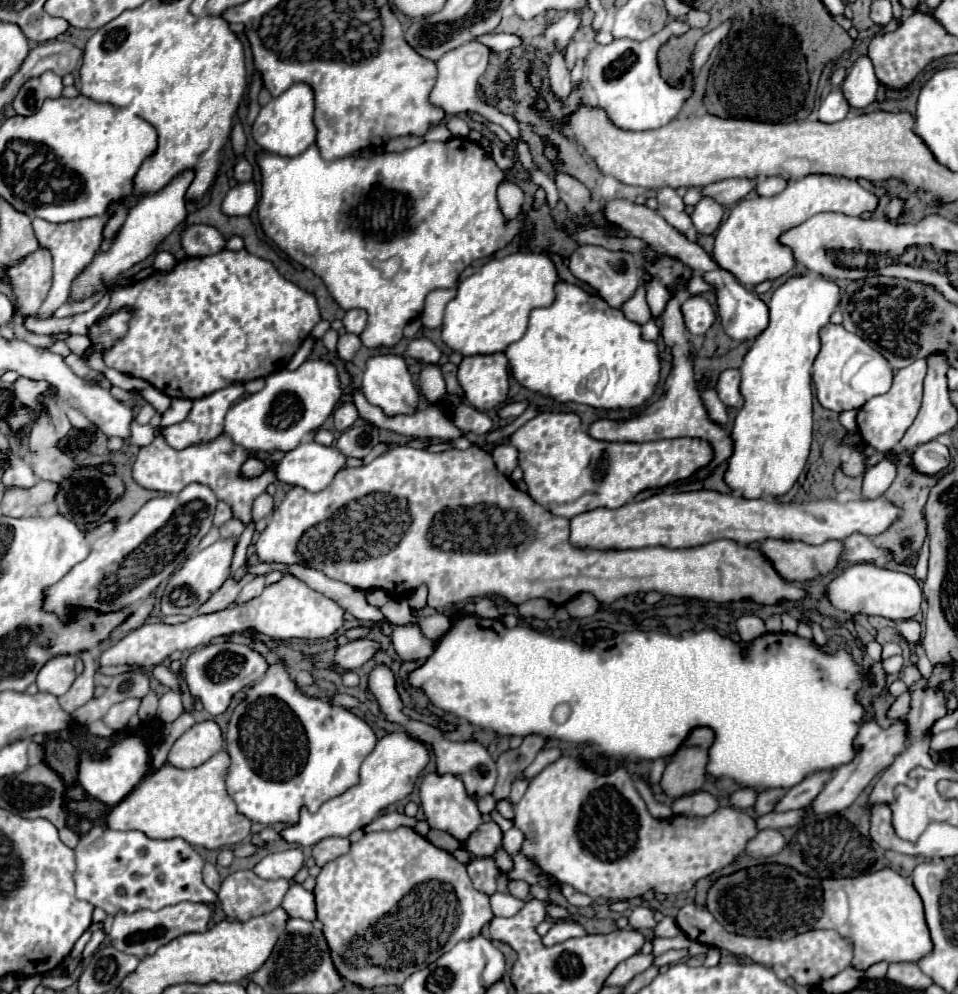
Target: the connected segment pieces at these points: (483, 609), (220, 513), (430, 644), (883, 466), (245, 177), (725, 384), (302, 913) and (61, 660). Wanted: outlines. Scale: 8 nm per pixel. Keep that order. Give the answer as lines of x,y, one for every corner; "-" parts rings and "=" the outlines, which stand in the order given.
482,598
478,604
476,604
476,612
474,612
478,618
500,618
496,606
488,600
488,598
=
218,502
218,508
216,508
216,516
214,516
214,526
222,526
224,522
228,522
232,518
232,510
228,504
224,502
=
390,624
390,630
392,630
390,634
392,646
402,662
424,662
434,652
436,640
426,638
420,626
=
886,458
880,464
872,466
864,476
862,496
864,498
880,498
886,492
886,488
892,484
894,476
896,476
896,462
892,458
=
240,160
236,166
234,166
234,178
238,182
250,182
252,180
252,166
248,160
=
724,370
718,376
716,392
728,408
742,408
744,400
740,394
740,372
738,370
=
292,884
288,894
284,896
282,908
294,916
304,920
316,920
316,906
314,906
314,894
304,890
300,884
=
56,656
52,658
36,678
40,692
50,692
54,696
62,696
70,690
74,684
76,672
74,672
74,656

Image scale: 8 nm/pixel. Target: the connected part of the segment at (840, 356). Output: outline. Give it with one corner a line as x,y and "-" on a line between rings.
826,324
820,330
822,348
820,354
814,360
812,368
812,380
816,386
818,402
834,412
844,410
858,410
862,408
870,398
886,394
892,386
892,368
888,360
870,348
860,336
848,332
844,326
838,324

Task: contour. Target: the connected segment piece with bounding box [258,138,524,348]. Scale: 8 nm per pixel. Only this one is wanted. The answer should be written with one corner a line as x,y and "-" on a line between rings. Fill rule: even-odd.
450,138
448,142
422,142
416,148
408,148
400,154
394,152
384,152
380,156
374,158
362,158
362,156
348,156
348,158
336,158
336,160
322,160
318,146
310,146
306,152
294,156
294,158
284,158
284,156
276,156
276,154
260,154
258,156
258,164
262,170
262,188
260,188
260,202
258,202
258,218
262,224
264,234
282,250
286,252
294,262
302,264
304,268
310,268
316,276
320,276
328,288
328,292
332,294
332,298
338,302
340,308
344,310
352,310
352,308
364,308
368,312
368,328
360,334
360,340
364,346
368,348
378,348
378,346
394,346
400,338
402,338
402,330
404,326
418,318
422,314
424,308
424,298
428,296
428,292
436,290
436,288
452,288
458,278
460,272
464,272
474,260
480,258
490,258
494,256
498,250
506,248
514,236
520,234
524,222
520,216
506,220
500,212
498,206
498,198
496,198
496,190
498,186
506,180
506,174
496,166
496,162
492,160
492,156
486,154
486,150
468,140
468,138
-
388,258
400,258
400,270
396,272
394,278
384,278
380,274
380,270
374,266
374,262
382,262

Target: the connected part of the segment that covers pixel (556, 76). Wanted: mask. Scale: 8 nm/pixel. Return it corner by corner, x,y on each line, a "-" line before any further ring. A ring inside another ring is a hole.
556,52
554,56
550,56
548,60
548,72
550,72
550,92
556,100
564,102
570,92
572,92
572,84
570,84
570,72
566,68
566,60
562,56
562,52

